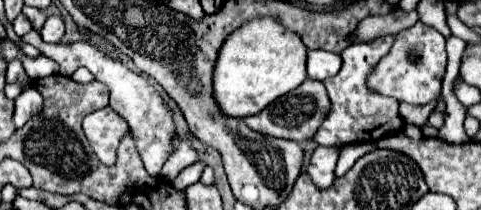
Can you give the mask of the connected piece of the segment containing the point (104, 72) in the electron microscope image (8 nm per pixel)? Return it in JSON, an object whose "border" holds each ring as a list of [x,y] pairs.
{"border":[[[31,30],[29,34],[21,36],[21,40],[25,44],[35,46],[41,54],[49,56],[51,60],[55,60],[61,68],[63,76],[73,74],[75,68],[85,66],[87,70],[91,70],[91,74],[109,86],[111,90],[111,108],[125,118],[125,122],[129,124],[135,142],[137,142],[137,150],[141,154],[141,160],[145,164],[145,170],[149,172],[149,176],[159,176],[165,160],[175,152],[175,138],[177,138],[177,126],[173,122],[173,112],[167,108],[167,104],[163,102],[163,98],[157,94],[157,90],[147,82],[145,76],[129,70],[125,64],[121,64],[119,60],[111,58],[109,54],[97,50],[95,46],[91,46],[89,42],[71,42],[71,44],[47,44],[41,40],[39,32]]]}

